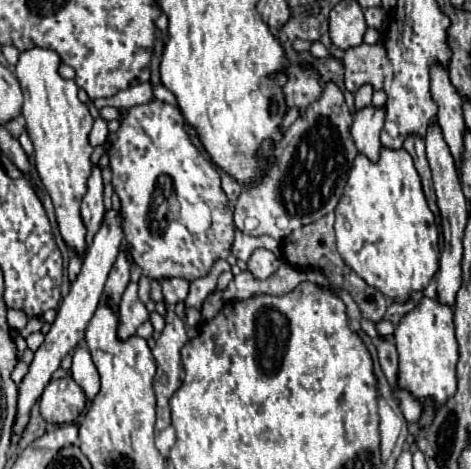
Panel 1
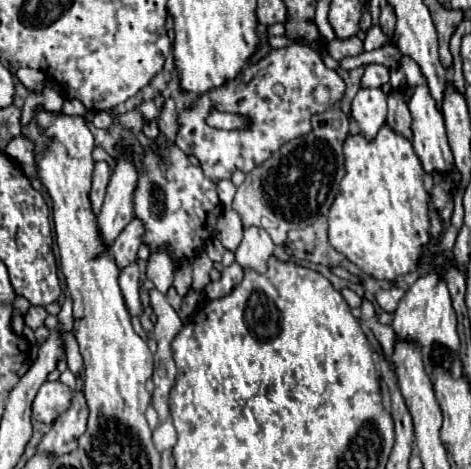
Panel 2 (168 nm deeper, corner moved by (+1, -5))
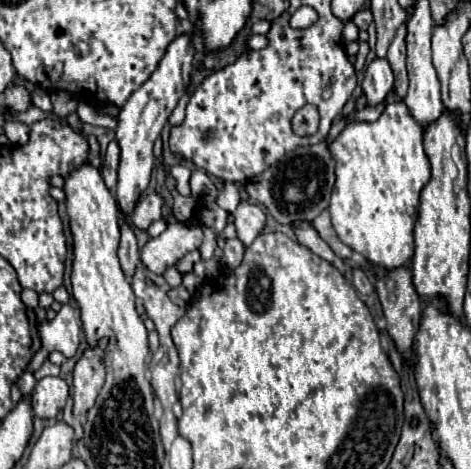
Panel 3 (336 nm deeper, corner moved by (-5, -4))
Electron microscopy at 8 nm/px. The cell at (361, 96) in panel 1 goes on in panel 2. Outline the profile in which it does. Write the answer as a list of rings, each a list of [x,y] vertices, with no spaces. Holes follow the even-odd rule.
[[[383,64],[365,66],[365,74],[363,74],[363,80],[361,80],[361,86],[379,88],[383,82],[389,82],[389,70]]]

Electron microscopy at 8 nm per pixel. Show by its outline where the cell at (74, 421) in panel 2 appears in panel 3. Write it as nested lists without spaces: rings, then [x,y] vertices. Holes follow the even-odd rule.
[[[105,339],[99,343],[99,347],[95,349],[87,349],[81,357],[81,361],[77,361],[75,369],[73,369],[73,415],[75,417],[81,417],[85,415],[101,387],[103,387],[103,381],[105,381],[105,367],[103,367],[103,361],[101,361],[101,355],[103,355],[103,349],[105,349]]]

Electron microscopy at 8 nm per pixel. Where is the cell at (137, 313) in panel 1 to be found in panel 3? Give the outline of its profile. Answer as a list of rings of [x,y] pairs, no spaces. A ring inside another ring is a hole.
[[[129,225],[121,227],[121,245],[119,245],[119,261],[121,261],[121,269],[125,273],[127,279],[133,277],[137,265],[141,263],[139,259],[139,247],[135,241],[135,233]]]

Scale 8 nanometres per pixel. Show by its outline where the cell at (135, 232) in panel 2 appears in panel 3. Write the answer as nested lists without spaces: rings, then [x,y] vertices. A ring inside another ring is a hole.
[[[149,193],[139,201],[139,205],[133,211],[131,223],[135,229],[147,231],[147,227],[163,217],[163,199],[157,193]]]

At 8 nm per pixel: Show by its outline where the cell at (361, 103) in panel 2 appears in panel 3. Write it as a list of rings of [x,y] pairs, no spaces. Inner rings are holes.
[[[375,59],[367,67],[365,77],[361,81],[361,89],[369,107],[379,105],[393,91],[393,71],[387,59]]]

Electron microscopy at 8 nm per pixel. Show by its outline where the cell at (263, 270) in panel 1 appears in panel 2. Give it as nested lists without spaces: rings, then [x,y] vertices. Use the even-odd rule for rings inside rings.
[[[249,226],[243,228],[243,240],[235,250],[235,260],[245,268],[253,268],[257,272],[265,272],[265,260],[273,254],[273,240],[263,228]]]

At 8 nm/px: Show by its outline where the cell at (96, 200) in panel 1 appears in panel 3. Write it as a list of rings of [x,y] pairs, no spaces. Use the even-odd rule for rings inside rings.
[[[115,141],[109,143],[103,165],[101,165],[101,175],[105,181],[105,187],[113,193],[115,191],[115,183],[117,183],[117,167],[119,167],[119,145]]]

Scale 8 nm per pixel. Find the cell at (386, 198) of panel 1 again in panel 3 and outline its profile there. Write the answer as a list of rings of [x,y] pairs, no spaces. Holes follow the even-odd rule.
[[[395,93],[385,99],[385,111],[375,123],[351,123],[329,145],[337,167],[329,213],[337,237],[361,253],[375,267],[391,271],[413,257],[413,227],[417,221],[419,191],[431,179],[423,151],[423,131]]]

